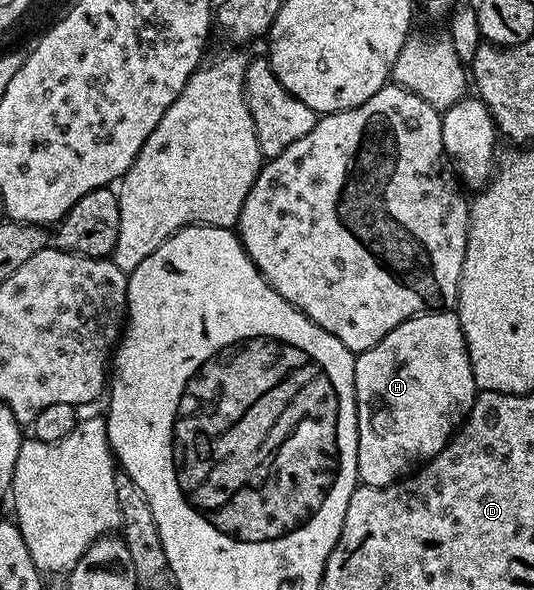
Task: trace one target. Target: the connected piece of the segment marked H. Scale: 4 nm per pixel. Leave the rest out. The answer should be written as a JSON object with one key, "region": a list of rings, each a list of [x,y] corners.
{"region":[[[453,310],[427,311],[420,315],[413,315],[405,319],[396,329],[392,329],[372,349],[357,352],[354,360],[354,400],[358,402],[358,478],[367,487],[387,487],[389,483],[396,483],[399,479],[411,474],[415,469],[427,464],[449,445],[459,427],[466,421],[472,405],[476,388],[472,377],[472,365],[468,357],[468,349],[464,341],[462,326],[457,314]]]}

